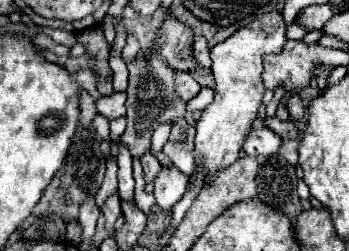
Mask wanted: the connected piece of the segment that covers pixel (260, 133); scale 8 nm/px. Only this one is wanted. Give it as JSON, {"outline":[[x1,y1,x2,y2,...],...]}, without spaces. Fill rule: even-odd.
{"outline":[[255,126,245,144,243,144,243,150,249,154,249,156,263,156,263,158,269,158,273,154,277,154,281,150,281,136,277,136,273,130,269,130,267,126]]}

